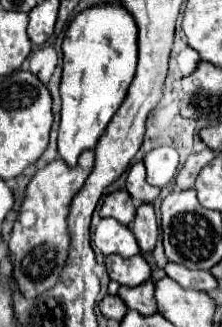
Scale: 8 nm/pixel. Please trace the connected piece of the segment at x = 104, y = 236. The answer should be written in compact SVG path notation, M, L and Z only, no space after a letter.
M100 219L94 231L94 245L102 251L102 255L116 253L122 257L132 257L140 253L132 231L116 219Z

